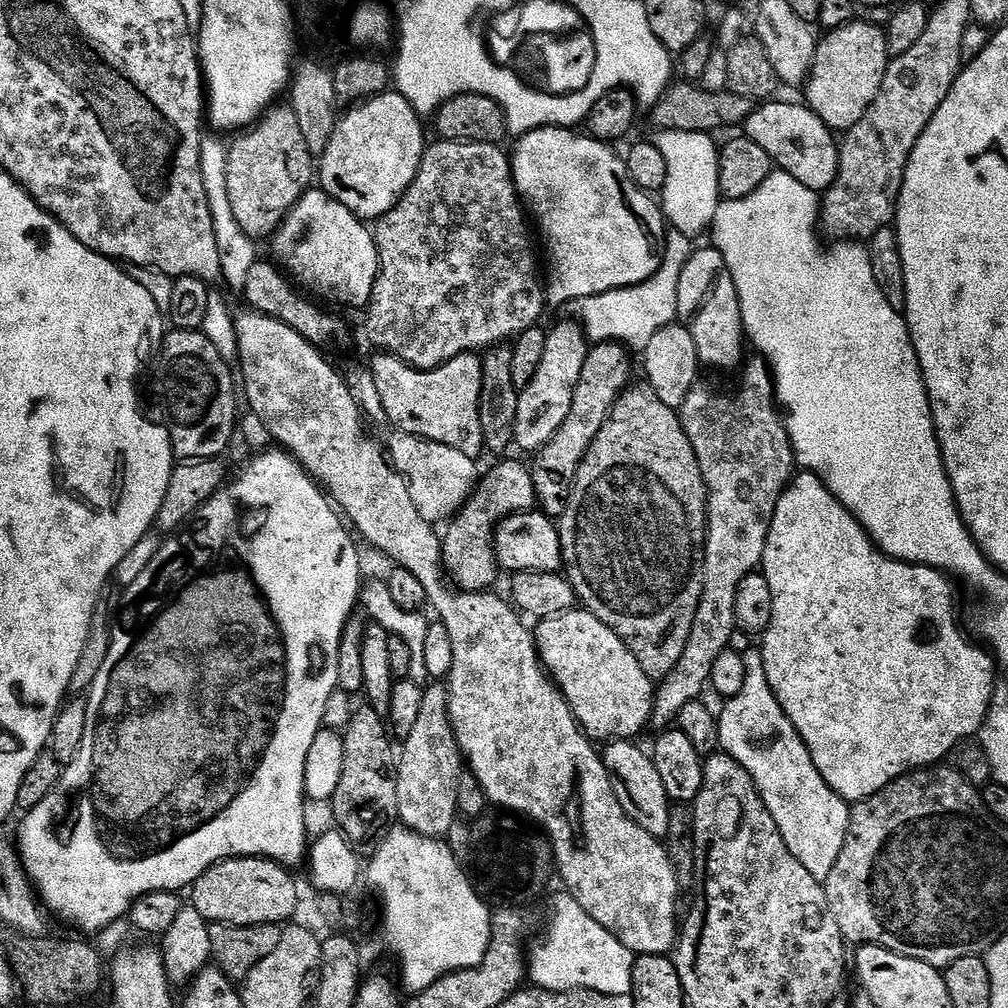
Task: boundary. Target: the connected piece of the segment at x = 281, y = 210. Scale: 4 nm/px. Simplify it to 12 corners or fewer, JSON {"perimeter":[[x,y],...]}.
{"perimeter":[[290,106],[231,141],[226,191],[246,235],[268,238],[313,187]]}

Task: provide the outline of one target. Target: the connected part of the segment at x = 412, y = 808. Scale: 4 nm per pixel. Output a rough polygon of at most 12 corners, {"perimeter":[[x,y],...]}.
{"perimeter":[[448,687],[424,688],[398,752],[399,823],[447,837],[458,819],[460,747]]}

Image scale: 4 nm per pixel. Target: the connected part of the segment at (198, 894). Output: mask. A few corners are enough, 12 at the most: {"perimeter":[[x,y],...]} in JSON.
{"perimeter":[[233,858],[191,885],[191,907],[212,924],[292,920],[289,869]]}

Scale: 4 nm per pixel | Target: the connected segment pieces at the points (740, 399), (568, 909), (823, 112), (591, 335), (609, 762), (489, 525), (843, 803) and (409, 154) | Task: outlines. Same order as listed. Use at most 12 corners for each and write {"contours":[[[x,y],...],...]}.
{"contours":[[[771,367],[678,409],[708,487],[704,589],[654,692],[667,729],[738,632],[794,475]],[[573,896],[527,953],[546,992],[627,996],[634,953]],[[863,18],[816,45],[806,103],[829,128],[866,114],[890,63]],[[667,233],[660,269],[579,301],[592,342],[642,350],[678,320],[693,237]],[[632,740],[602,759],[629,818],[654,837],[672,828],[673,805],[651,755]],[[504,460],[483,473],[442,536],[442,556],[536,507],[529,465]],[[766,678],[718,712],[719,747],[756,783],[790,854],[821,882],[849,801],[818,774]],[[387,90],[339,117],[318,184],[365,222],[406,194],[426,139]]]}

